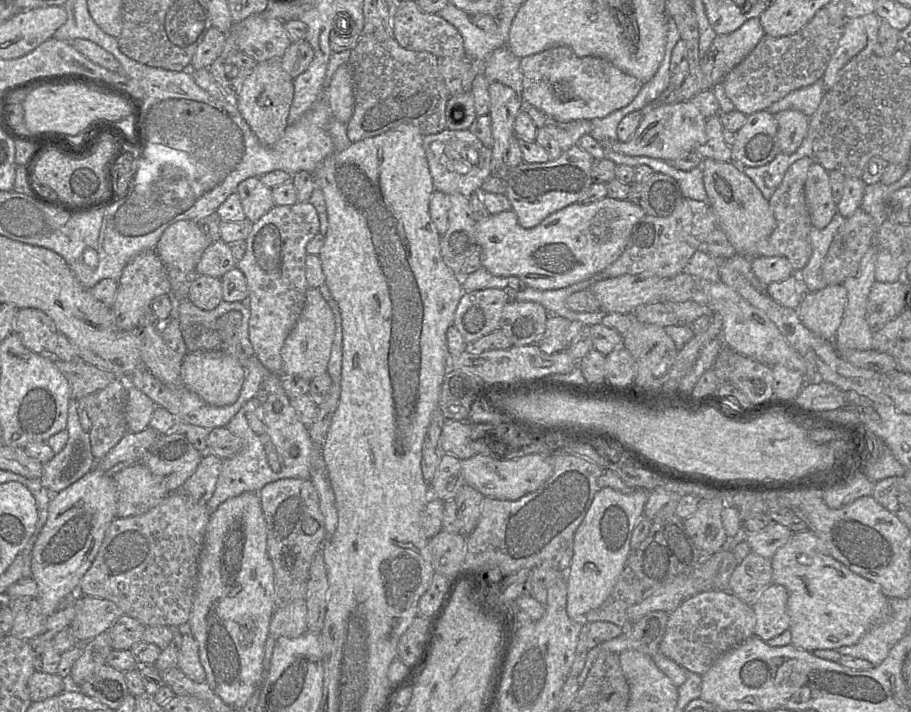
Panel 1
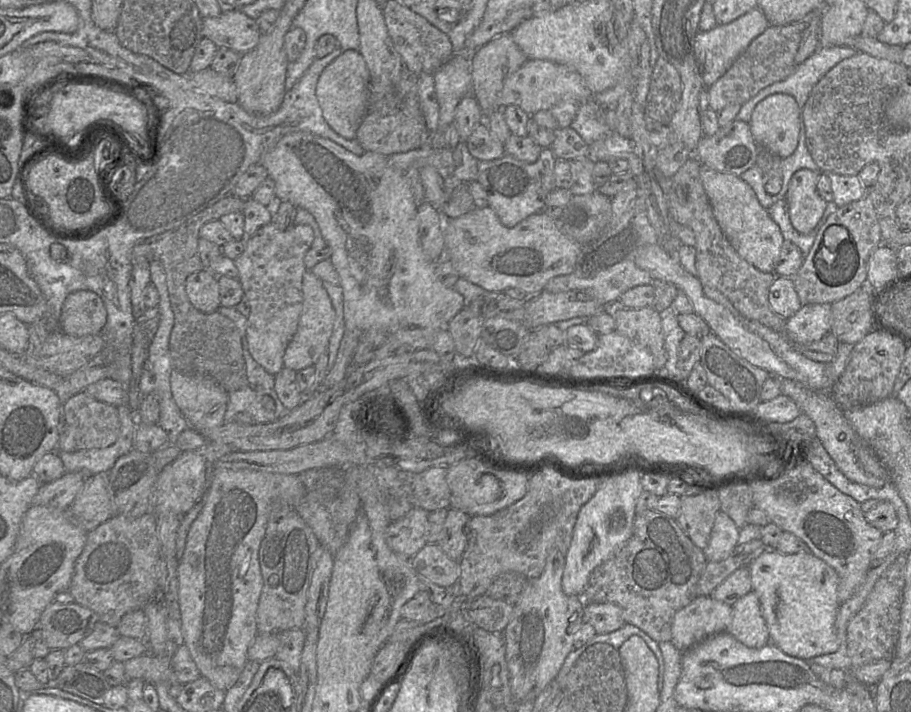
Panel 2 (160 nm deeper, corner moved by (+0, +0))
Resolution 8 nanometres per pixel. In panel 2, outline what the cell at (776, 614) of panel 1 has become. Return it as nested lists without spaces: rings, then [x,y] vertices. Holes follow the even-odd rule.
[[[754,591],[732,605],[732,620],[727,632],[750,648],[761,648],[768,643],[769,630]]]

